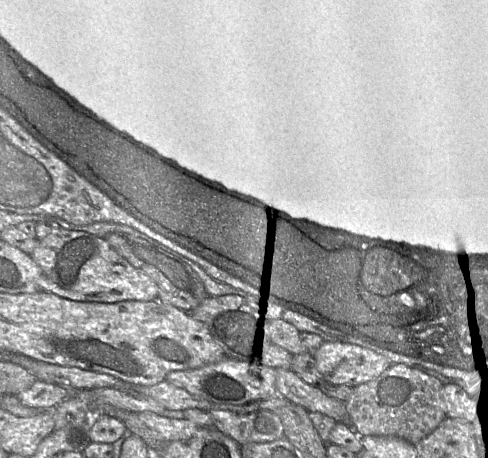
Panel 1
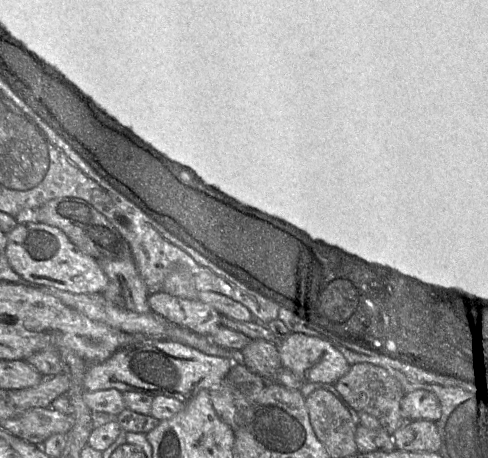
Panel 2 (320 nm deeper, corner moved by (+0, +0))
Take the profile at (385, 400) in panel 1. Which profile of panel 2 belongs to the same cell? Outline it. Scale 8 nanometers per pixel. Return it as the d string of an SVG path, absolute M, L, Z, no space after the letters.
M373 364L351 365L347 373L334 384L336 394L348 407L376 418L391 436L406 422L401 414L401 401L405 393L396 379L385 369Z

